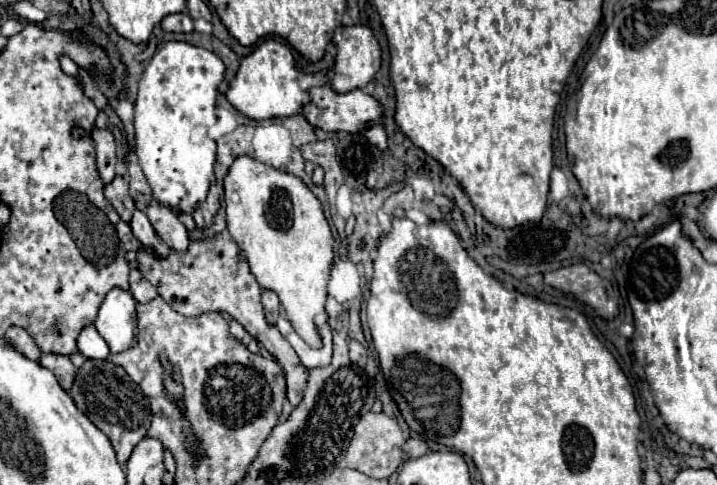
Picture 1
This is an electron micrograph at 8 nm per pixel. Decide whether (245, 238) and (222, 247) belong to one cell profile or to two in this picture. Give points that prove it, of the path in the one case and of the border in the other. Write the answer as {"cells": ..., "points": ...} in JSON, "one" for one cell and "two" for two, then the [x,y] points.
{"cells":"two","points":[[226,233],[230,238],[233,238],[237,247],[239,247],[239,259],[247,261],[251,273],[255,276],[262,290]]}

